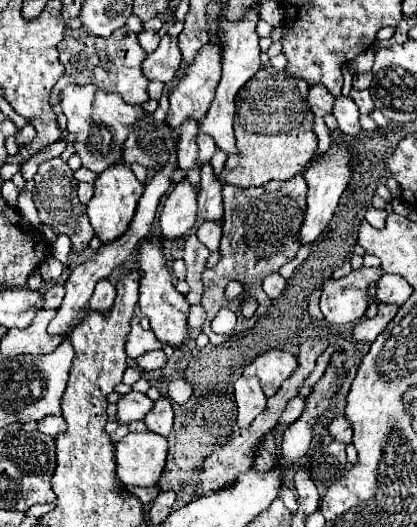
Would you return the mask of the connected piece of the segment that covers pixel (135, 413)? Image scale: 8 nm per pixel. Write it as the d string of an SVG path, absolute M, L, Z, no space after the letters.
M131 391L123 395L117 403L117 423L129 425L133 421L141 421L153 409L153 401L145 393Z

